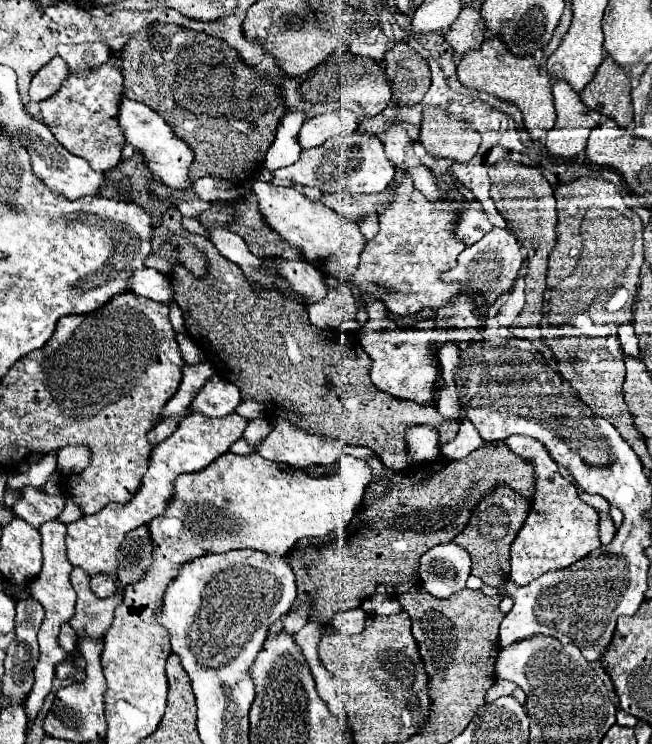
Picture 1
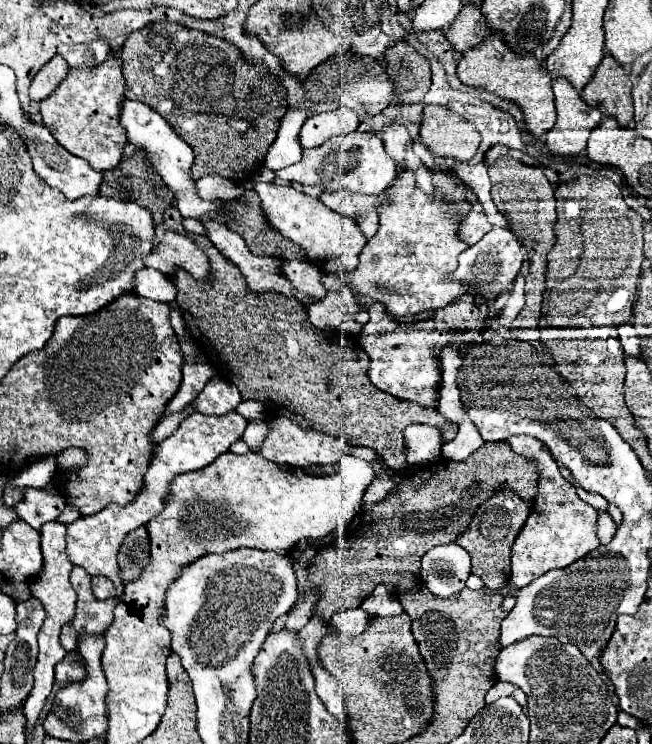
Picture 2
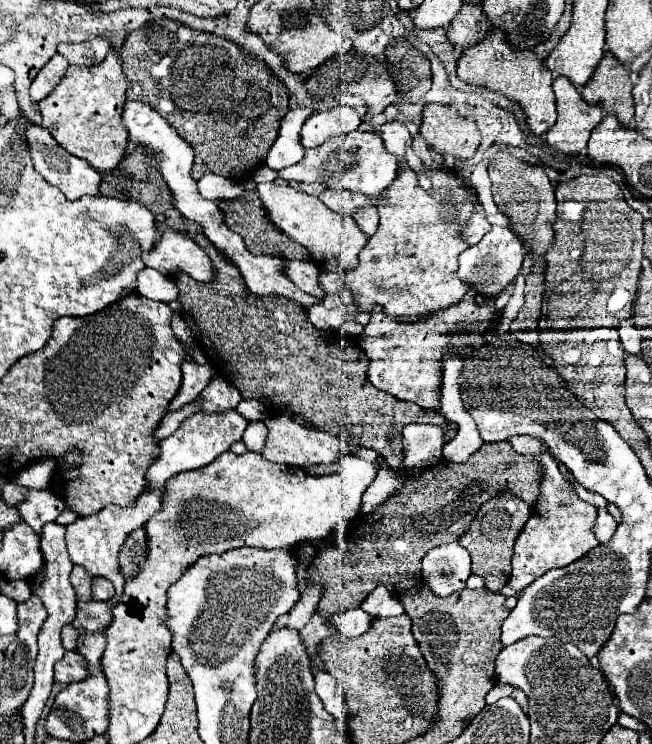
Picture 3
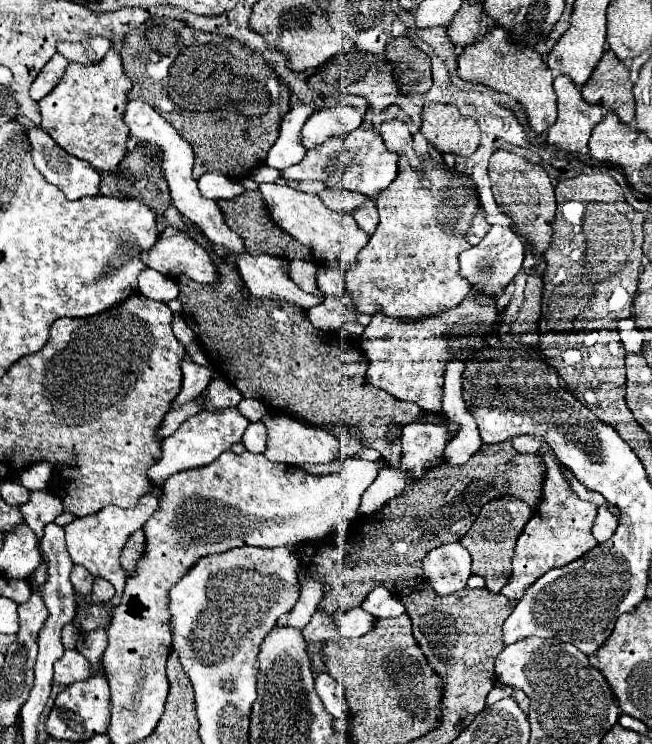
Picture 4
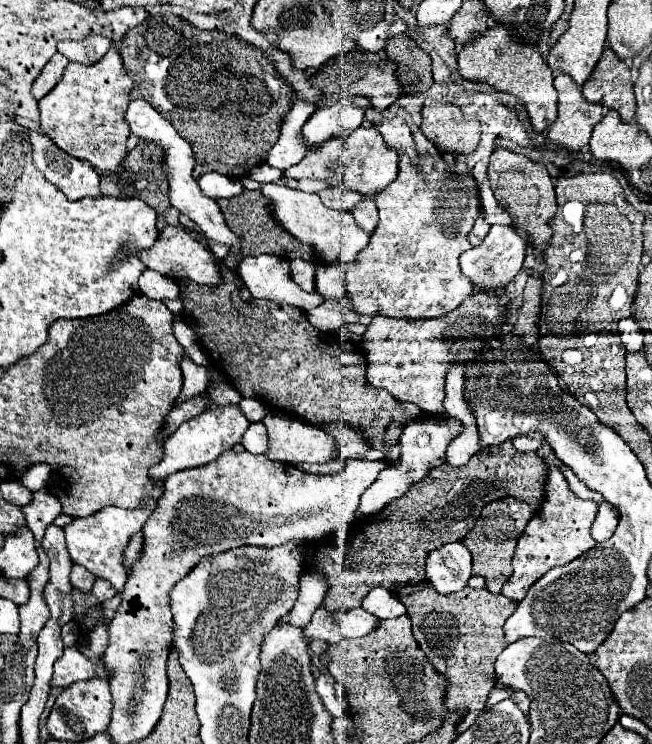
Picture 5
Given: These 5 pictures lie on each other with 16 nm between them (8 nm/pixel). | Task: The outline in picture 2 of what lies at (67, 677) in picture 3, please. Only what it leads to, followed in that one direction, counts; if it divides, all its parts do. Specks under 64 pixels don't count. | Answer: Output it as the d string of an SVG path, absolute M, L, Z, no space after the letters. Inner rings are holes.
M66 652L64 660L56 664L56 680L60 682L76 682L86 678L84 658L78 652Z

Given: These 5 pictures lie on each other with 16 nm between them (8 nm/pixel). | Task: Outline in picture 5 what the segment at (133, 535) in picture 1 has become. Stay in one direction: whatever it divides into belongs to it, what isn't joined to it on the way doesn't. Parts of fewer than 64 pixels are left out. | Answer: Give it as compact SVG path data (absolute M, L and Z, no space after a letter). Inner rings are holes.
M138 532L138 534L128 542L128 546L126 546L126 550L124 550L124 564L126 564L128 570L130 570L132 562L134 562L134 558L140 554L140 548L142 548L142 532Z

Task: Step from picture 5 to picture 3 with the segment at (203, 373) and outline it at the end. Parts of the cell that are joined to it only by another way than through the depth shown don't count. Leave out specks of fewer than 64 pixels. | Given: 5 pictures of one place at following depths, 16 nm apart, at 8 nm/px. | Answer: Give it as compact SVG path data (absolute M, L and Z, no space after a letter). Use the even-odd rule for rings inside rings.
M184 360L182 362L182 374L184 374L184 384L182 384L180 392L176 394L176 398L170 402L170 412L180 410L184 404L196 400L200 396L200 392L206 388L208 380L212 380L214 370L210 368L210 364L200 366L192 360Z

